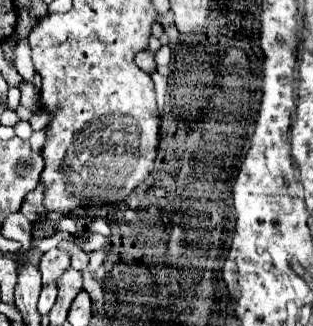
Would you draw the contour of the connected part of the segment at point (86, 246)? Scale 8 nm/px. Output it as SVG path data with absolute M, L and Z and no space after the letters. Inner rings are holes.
M87 232L86 239L81 245L81 250L91 253L100 249L100 247L107 248L108 244L110 244L109 238L98 233Z

